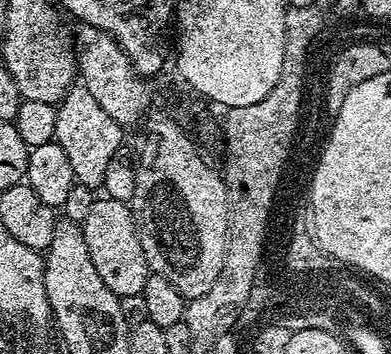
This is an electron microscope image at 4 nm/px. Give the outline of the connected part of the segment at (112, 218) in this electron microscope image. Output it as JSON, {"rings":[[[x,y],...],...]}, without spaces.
{"rings":[[[96,198],[93,209],[89,209],[89,214],[81,221],[81,230],[85,245],[89,245],[89,257],[97,268],[101,281],[105,281],[105,285],[109,285],[109,289],[113,289],[117,296],[133,297],[143,294],[149,268],[130,206],[116,199]]]}

